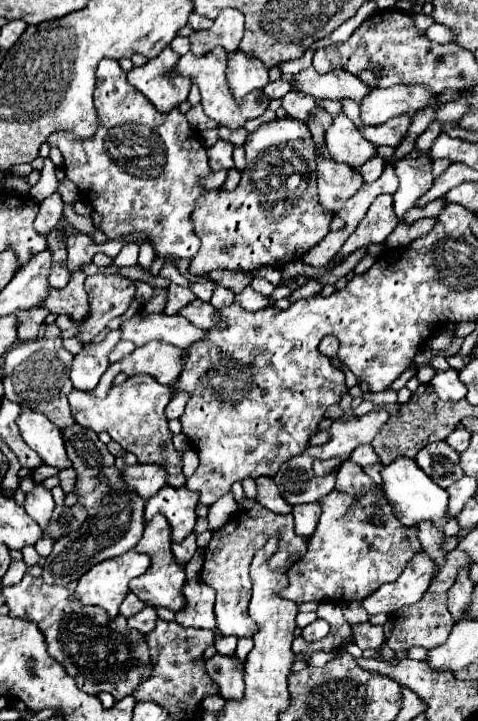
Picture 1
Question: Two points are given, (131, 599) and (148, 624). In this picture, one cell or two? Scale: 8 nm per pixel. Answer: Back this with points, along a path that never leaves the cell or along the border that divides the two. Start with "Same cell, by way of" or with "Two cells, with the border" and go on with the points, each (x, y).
Two cells, with the border (127, 618), (131, 617), (132, 615), (135, 615), (136, 613), (139, 613), (140, 611), (142, 611), (142, 609), (145, 609), (148, 606)

